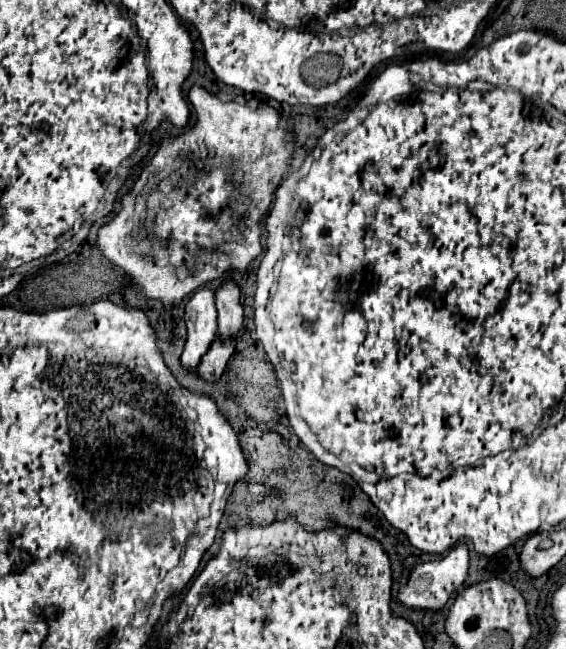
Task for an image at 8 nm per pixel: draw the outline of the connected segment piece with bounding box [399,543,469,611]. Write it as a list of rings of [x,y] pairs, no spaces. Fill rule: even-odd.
[[[465,543],[453,547],[443,559],[437,561],[429,561],[429,563],[421,563],[411,571],[409,583],[405,587],[401,587],[399,591],[399,601],[405,603],[407,607],[415,607],[415,609],[431,609],[437,611],[441,609],[451,595],[463,587],[465,579],[469,577],[469,547]]]

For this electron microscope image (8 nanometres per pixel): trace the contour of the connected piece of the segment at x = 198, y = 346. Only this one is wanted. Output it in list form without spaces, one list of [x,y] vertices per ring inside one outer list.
[[[209,289],[197,291],[185,305],[187,323],[187,343],[181,355],[181,365],[187,371],[197,371],[201,357],[209,351],[211,343],[217,339],[217,311],[215,295]]]

